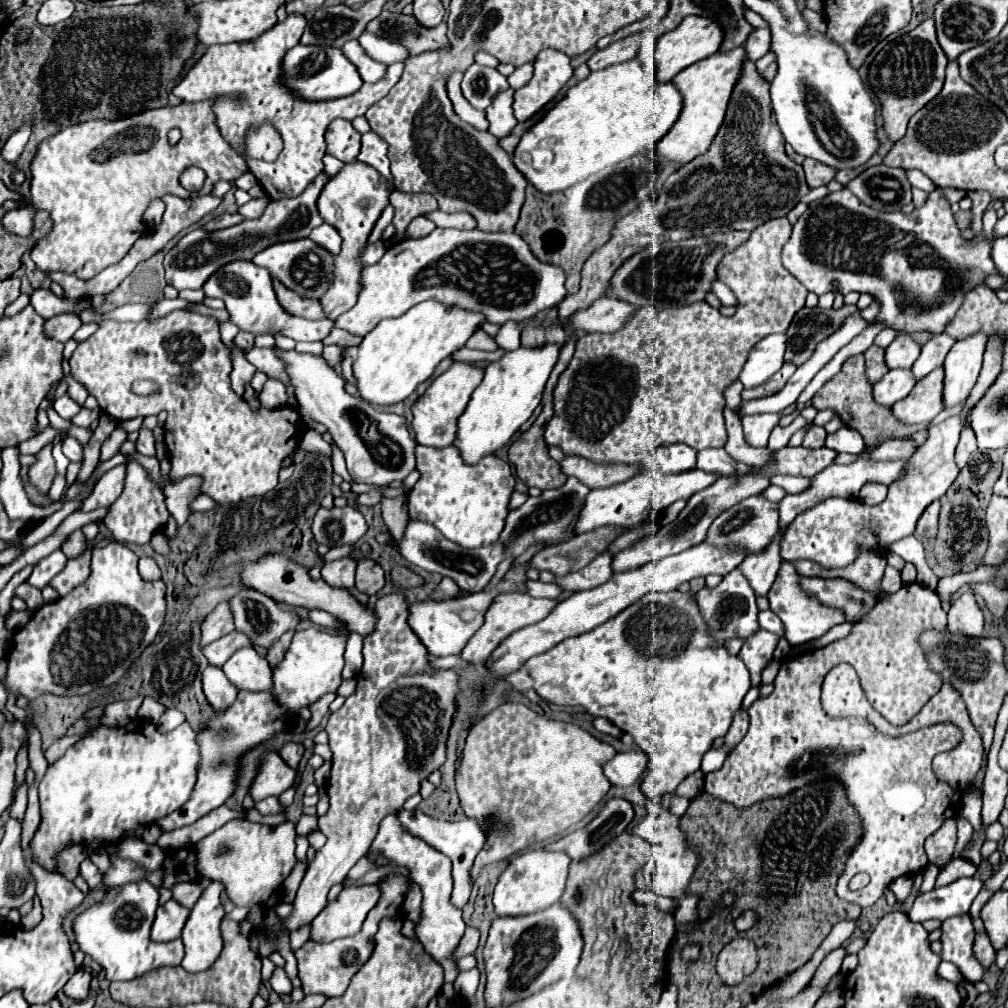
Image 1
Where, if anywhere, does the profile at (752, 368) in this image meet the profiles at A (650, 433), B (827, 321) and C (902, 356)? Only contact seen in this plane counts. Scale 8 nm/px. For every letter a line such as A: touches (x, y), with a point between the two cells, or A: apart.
A: touches (754, 345)
B: touches (785, 347)
C: apart

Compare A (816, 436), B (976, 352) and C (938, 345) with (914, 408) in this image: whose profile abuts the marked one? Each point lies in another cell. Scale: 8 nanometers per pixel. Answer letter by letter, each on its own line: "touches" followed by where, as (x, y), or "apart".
A: apart
B: touches (942, 389)
C: touches (930, 372)

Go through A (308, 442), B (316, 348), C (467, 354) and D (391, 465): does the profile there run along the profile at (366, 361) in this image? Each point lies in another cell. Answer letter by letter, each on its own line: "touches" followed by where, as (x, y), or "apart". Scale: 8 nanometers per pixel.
A: apart
B: apart
C: touches (457, 350)
D: touches (368, 403)

